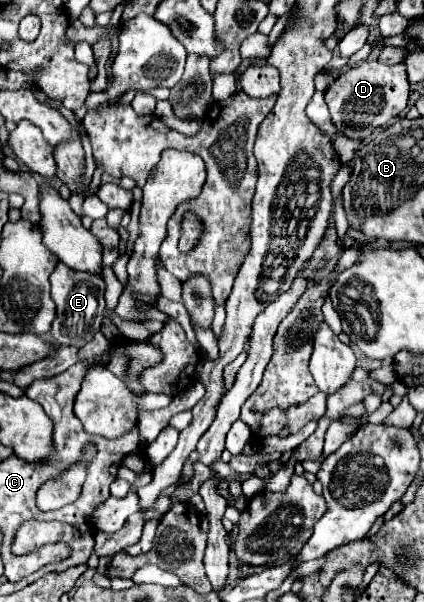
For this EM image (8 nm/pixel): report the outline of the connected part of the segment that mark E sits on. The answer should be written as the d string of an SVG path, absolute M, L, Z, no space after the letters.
M56 264L56 270L50 274L52 284L52 300L56 302L56 320L52 322L50 336L58 344L68 346L84 346L92 340L92 336L100 330L104 320L104 278L90 272L76 272L72 268L66 268L64 264Z

